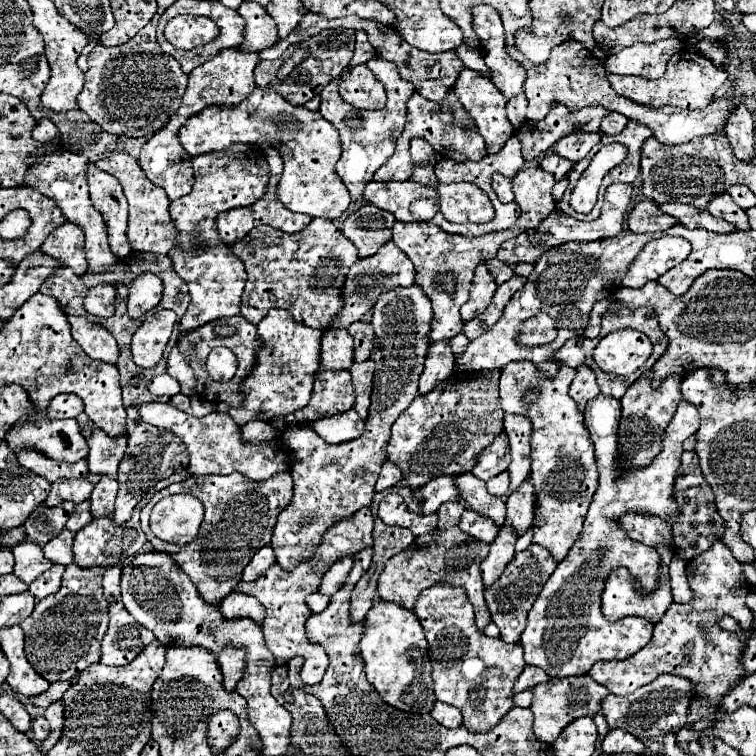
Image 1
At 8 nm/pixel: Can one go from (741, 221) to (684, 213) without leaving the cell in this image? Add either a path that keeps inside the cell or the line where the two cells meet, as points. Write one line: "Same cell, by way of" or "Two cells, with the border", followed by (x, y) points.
Two cells, with the border (705, 209), (710, 215), (732, 223), (732, 225), (736, 226), (737, 230)

